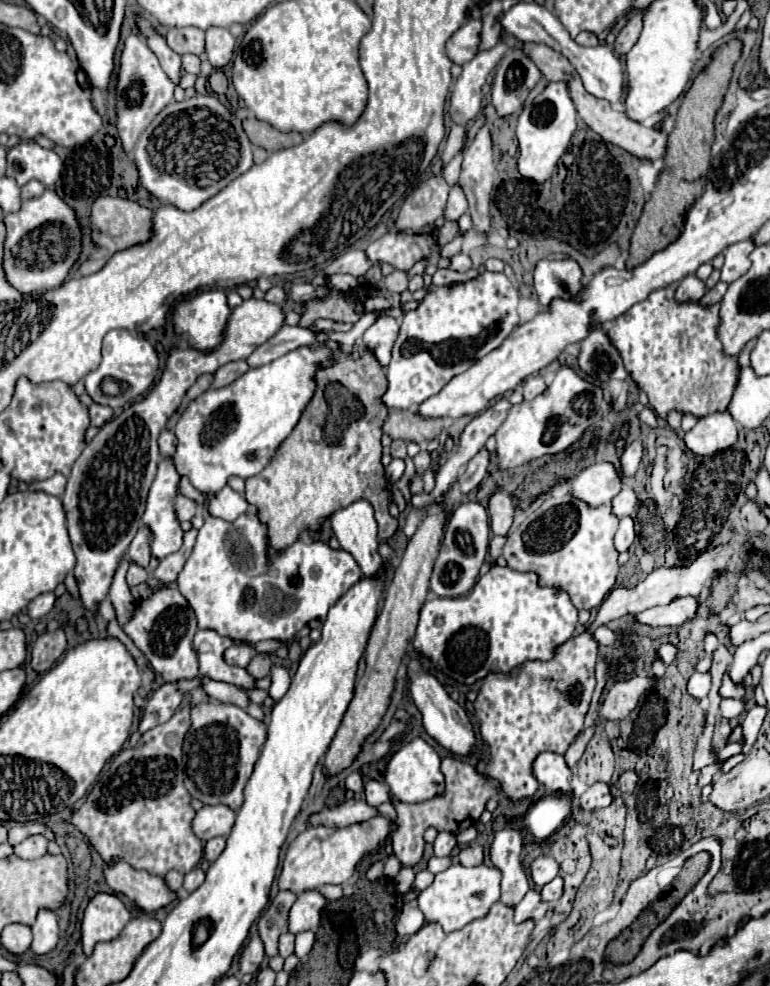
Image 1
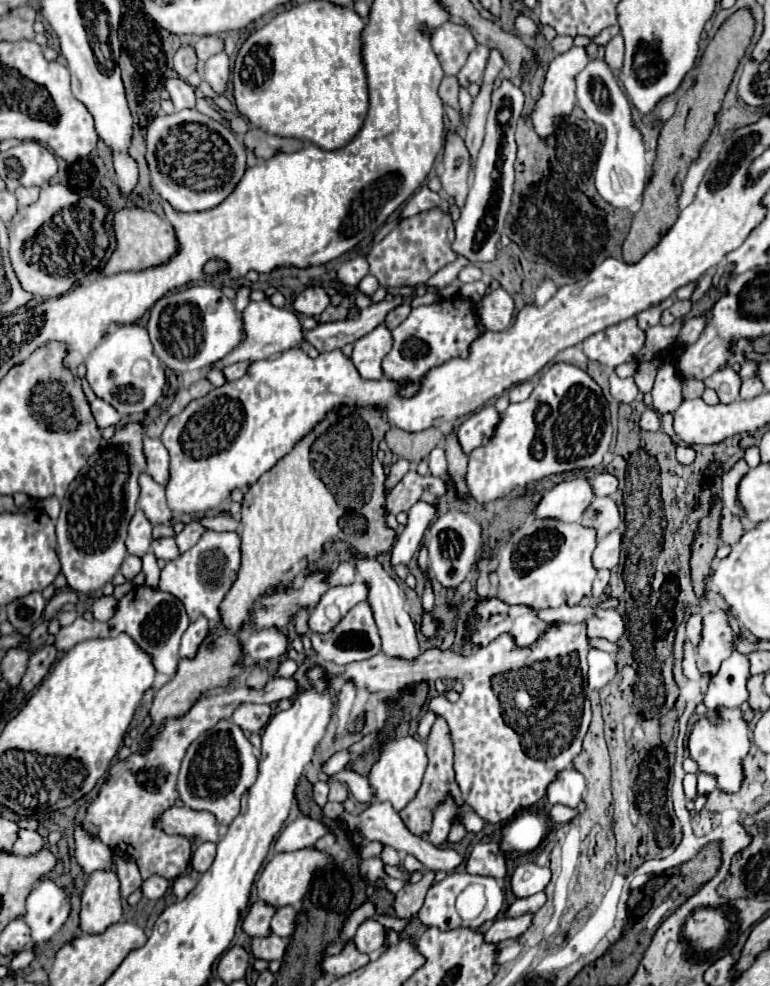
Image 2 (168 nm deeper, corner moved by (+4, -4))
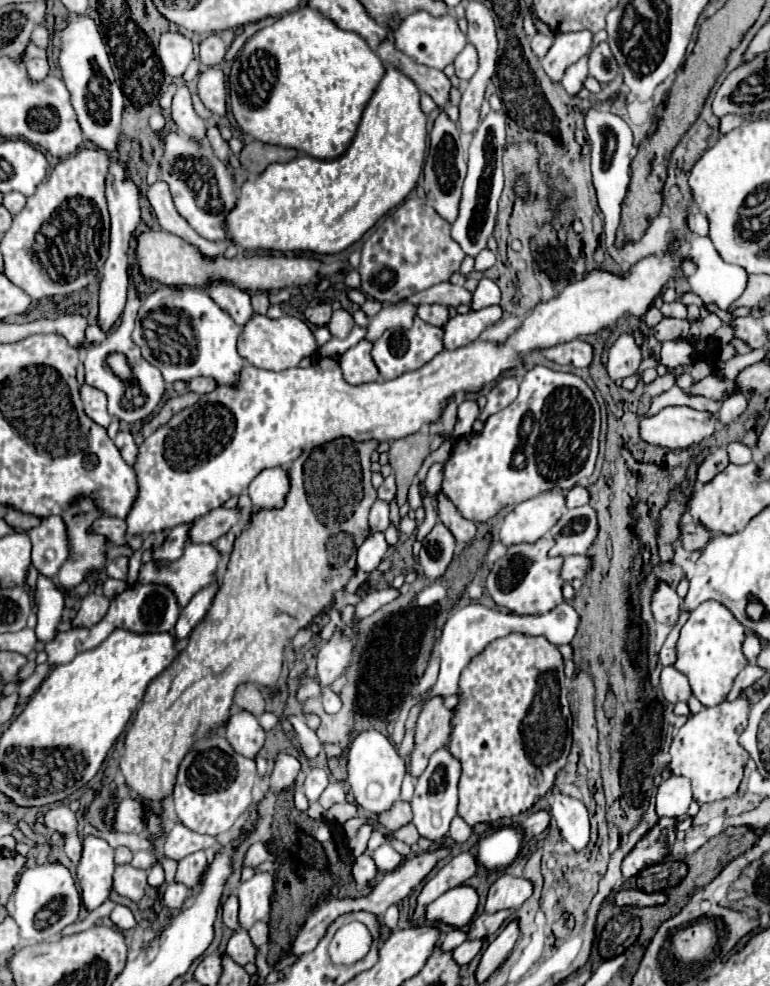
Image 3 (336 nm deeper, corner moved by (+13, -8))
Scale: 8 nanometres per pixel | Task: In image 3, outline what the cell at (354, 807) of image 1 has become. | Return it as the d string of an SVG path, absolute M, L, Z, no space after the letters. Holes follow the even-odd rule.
M266 841L254 843L254 845L248 849L248 853L246 853L244 865L248 865L248 867L258 867L258 865L262 865L270 855L272 855L272 849L270 849L270 845L268 845Z

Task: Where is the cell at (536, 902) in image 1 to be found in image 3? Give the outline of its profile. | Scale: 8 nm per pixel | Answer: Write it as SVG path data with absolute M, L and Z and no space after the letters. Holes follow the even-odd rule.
M486 937L478 939L478 941L464 941L460 947L456 947L456 949L454 949L454 959L456 959L456 963L460 963L460 965L470 963L470 961L478 955L478 951L482 949L484 941L486 941Z

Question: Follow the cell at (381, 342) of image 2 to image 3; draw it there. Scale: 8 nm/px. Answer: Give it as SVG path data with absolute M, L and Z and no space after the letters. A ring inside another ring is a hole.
M362 339L356 347L348 349L344 355L340 355L340 367L344 373L344 379L352 385L368 383L368 381L378 381L380 373L372 361L372 341Z

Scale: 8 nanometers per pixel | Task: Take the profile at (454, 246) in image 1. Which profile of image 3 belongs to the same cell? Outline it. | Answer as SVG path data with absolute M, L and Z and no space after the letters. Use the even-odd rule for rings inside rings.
M490 111L474 131L470 149L468 149L468 175L462 187L460 211L458 219L452 223L452 239L460 245L460 249L476 257L482 249L486 249L488 237L494 233L496 215L498 215L498 201L504 187L504 167L502 155L506 149L506 115L504 111Z

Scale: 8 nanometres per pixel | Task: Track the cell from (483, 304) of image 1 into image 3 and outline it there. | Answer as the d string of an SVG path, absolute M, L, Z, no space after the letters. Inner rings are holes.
M414 317L414 323L410 329L402 329L402 327L392 327L386 329L384 335L374 343L372 349L372 359L380 371L382 379L394 379L400 377L402 373L420 369L422 365L430 363L440 351L444 351L444 329L430 325L426 321L422 321L420 317Z

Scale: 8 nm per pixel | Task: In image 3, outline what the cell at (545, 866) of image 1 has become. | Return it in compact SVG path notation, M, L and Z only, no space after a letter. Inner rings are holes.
M504 873L496 883L492 883L488 891L486 911L494 913L500 909L518 909L532 895L532 891L532 881Z

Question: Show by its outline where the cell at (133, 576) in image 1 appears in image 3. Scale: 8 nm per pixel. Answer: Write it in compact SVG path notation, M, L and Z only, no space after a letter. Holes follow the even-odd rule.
M118 557L118 559L108 561L106 573L112 579L126 579L126 573L128 573L128 557Z

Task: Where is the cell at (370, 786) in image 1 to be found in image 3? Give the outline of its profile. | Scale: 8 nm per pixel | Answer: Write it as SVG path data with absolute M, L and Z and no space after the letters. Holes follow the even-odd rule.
M312 769L308 775L306 775L306 781L304 781L304 791L306 791L306 797L310 801L318 801L320 793L326 789L328 785L328 775L326 771L322 769Z

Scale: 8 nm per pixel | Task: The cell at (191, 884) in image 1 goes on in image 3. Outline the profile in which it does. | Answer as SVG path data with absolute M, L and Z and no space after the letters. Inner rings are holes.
M170 883L164 891L164 903L170 907L170 909L180 909L184 905L184 901L188 899L190 895L190 889L182 883Z

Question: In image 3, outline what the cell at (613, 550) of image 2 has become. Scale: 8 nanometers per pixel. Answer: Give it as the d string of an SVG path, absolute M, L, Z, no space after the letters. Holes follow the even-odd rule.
M572 555L572 557L566 557L566 561L562 565L562 577L566 581L584 579L590 569L592 569L592 557L590 555Z

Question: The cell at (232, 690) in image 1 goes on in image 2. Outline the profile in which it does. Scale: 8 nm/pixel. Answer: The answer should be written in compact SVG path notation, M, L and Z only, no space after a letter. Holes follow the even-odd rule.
M243 703L239 709L233 713L233 723L239 725L247 735L261 733L265 725L271 719L271 707L269 705L253 705L253 703Z

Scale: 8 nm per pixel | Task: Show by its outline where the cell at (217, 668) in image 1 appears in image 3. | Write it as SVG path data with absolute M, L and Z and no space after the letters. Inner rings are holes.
M210 585L206 589L202 589L200 593L196 593L196 597L180 611L180 619L174 627L174 637L176 641L182 641L190 635L190 631L202 621L202 617L206 615L206 611L210 609L210 603L214 599L216 593L216 585Z

